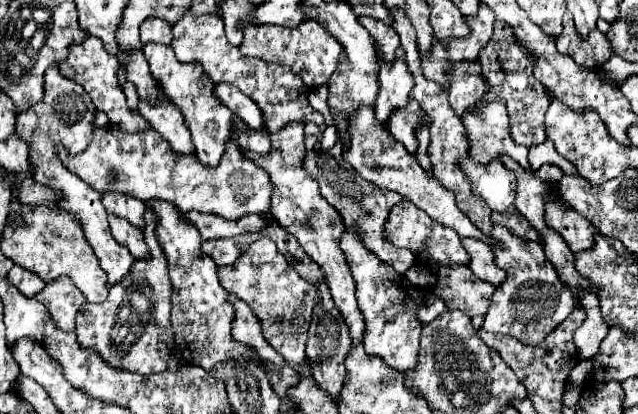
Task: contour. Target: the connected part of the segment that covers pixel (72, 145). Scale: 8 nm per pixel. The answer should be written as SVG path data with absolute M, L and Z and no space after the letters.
M57 64L51 66L45 74L45 96L39 104L35 104L31 110L19 114L17 122L17 134L29 144L31 150L31 162L35 162L35 182L43 184L51 190L55 190L61 200L59 206L67 212L71 212L83 226L83 234L87 236L87 242L95 250L101 268L105 270L109 282L121 282L129 274L129 266L133 264L133 256L125 246L119 246L119 242L113 238L109 224L107 224L107 210L101 204L99 190L87 186L77 174L69 172L67 166L63 166L57 144L63 144L69 152L69 156L77 156L87 148L91 142L95 126L95 106L89 96L85 96L85 90L71 80L61 78Z

